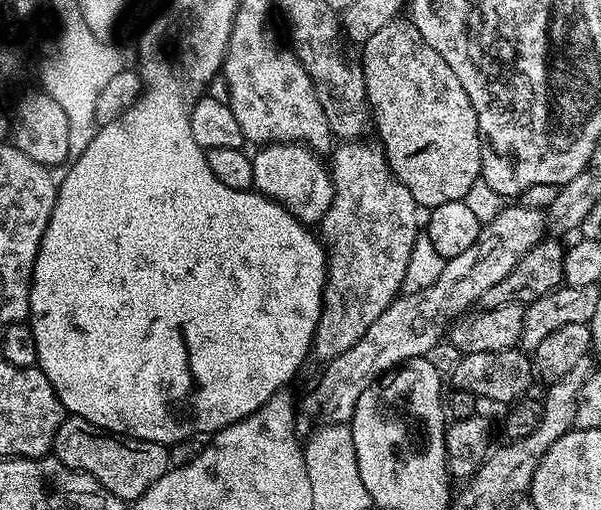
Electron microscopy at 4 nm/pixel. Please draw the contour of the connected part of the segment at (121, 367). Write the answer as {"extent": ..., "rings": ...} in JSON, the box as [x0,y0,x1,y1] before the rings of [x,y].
{"extent":[28,58,328,446],"rings":[[[148,58],[144,61],[144,68],[146,69],[146,72],[144,71],[145,91],[138,97],[138,101],[123,116],[116,118],[110,124],[101,125],[95,131],[92,142],[88,142],[88,150],[84,150],[84,154],[73,157],[72,163],[65,169],[65,171],[67,170],[66,177],[60,180],[58,184],[58,201],[52,210],[52,218],[48,224],[48,230],[40,244],[36,266],[34,267],[34,278],[30,280],[30,314],[28,323],[32,334],[36,338],[36,350],[38,351],[37,367],[42,369],[43,374],[48,378],[48,382],[52,382],[52,386],[58,390],[58,397],[67,413],[84,418],[90,424],[96,425],[97,428],[105,429],[106,432],[113,432],[120,436],[134,436],[137,440],[147,440],[148,442],[169,446],[181,440],[186,440],[190,436],[213,434],[222,428],[227,428],[229,424],[240,422],[244,418],[251,416],[256,410],[260,410],[260,406],[267,404],[276,393],[283,391],[287,387],[286,383],[297,374],[298,367],[305,362],[306,356],[308,360],[312,352],[314,331],[322,313],[322,301],[328,275],[328,252],[324,247],[323,241],[317,235],[314,237],[310,233],[313,231],[303,224],[301,220],[297,220],[283,204],[277,204],[275,200],[268,199],[257,190],[248,192],[232,190],[228,186],[224,186],[224,182],[220,182],[220,178],[216,178],[216,174],[212,174],[212,166],[208,166],[206,161],[206,152],[198,145],[196,138],[192,138],[192,126],[190,125],[192,110],[199,98],[207,91],[207,88],[205,86],[196,86],[194,82],[182,82],[182,74],[180,72],[174,72],[174,70],[166,68],[164,64],[156,64],[153,58]]]}

